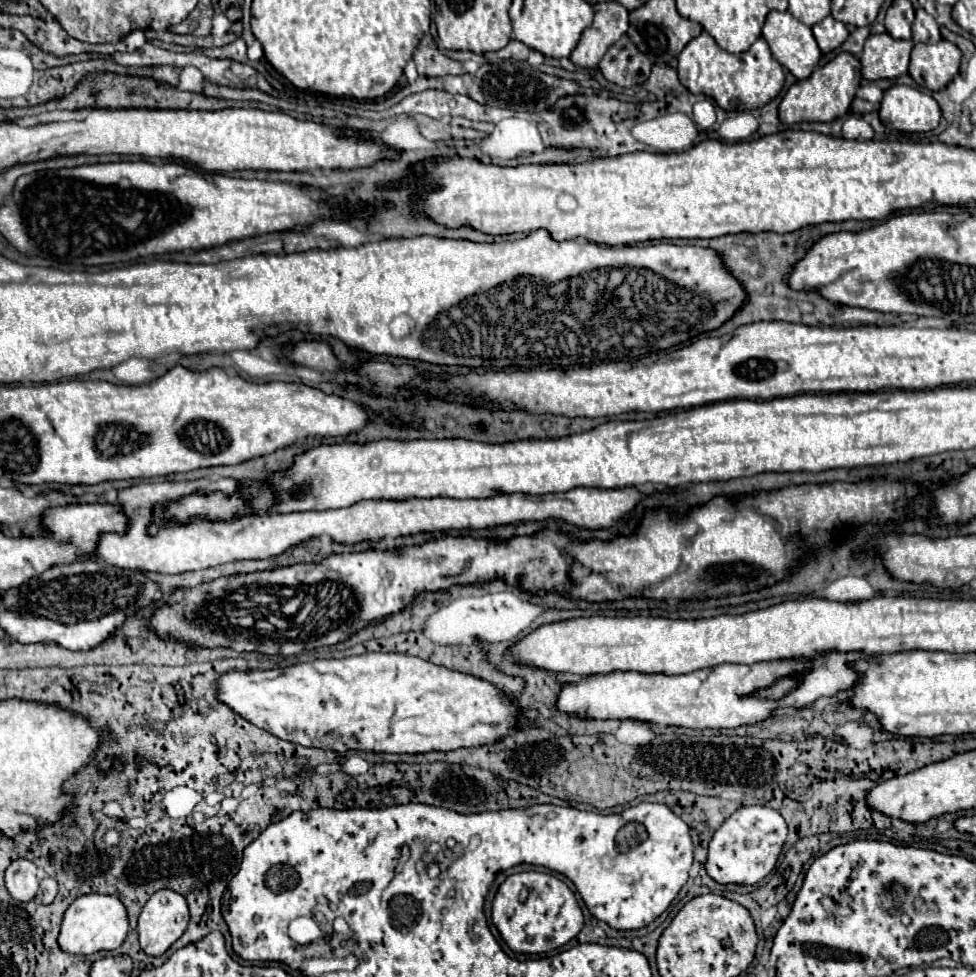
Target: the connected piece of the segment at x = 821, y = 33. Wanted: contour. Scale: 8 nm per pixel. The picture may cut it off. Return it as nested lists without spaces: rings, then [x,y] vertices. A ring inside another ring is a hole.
[[[830,15],[826,19],[822,19],[820,23],[816,23],[812,27],[812,31],[814,31],[814,37],[816,37],[818,47],[820,47],[822,53],[830,53],[830,51],[838,49],[846,41],[846,37],[848,37],[846,25],[836,21]]]

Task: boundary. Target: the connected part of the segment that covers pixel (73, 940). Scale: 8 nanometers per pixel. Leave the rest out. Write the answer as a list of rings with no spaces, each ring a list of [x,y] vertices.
[[[90,893],[90,895],[78,897],[64,913],[58,945],[62,951],[72,955],[92,955],[96,951],[114,951],[122,945],[128,931],[130,931],[128,915],[122,901],[112,895]]]

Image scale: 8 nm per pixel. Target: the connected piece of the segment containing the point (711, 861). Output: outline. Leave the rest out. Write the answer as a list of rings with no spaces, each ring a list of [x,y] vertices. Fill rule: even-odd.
[[[756,805],[738,809],[722,823],[722,827],[726,827],[726,823],[730,823],[730,843],[726,843],[726,835],[718,835],[718,831],[714,833],[708,845],[706,873],[722,885],[754,885],[774,869],[788,833],[786,821],[778,811]]]

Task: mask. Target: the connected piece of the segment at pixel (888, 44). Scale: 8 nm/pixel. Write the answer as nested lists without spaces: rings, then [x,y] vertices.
[[[888,33],[870,35],[860,57],[862,77],[868,81],[896,79],[908,71],[912,41],[894,39]]]

